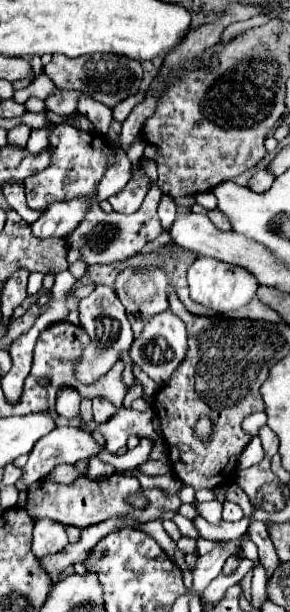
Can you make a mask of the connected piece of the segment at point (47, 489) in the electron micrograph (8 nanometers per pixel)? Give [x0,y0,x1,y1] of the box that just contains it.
[25,474,181,528]

